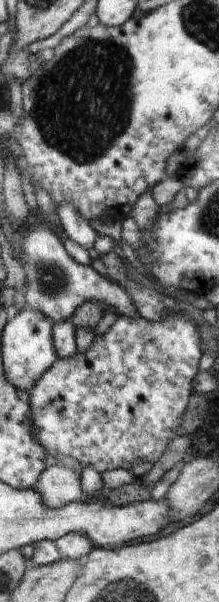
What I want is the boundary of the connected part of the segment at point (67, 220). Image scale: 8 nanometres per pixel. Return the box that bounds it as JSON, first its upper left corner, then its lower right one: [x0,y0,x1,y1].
[57,202,97,250]

